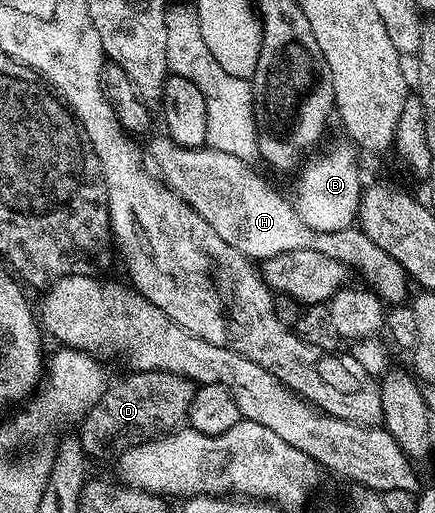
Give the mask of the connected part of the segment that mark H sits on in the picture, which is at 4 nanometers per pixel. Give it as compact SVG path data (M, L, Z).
M168 138L151 141L149 156L163 183L179 194L183 202L191 205L195 214L199 214L199 218L203 218L203 222L207 222L207 226L227 242L227 246L239 250L239 254L254 262L264 262L275 258L275 254L287 254L287 250L314 248L329 258L335 258L346 268L357 268L363 277L368 278L370 287L384 303L396 306L406 301L407 277L399 262L372 243L360 227L331 232L311 230L311 226L299 218L294 201L284 200L263 177L257 176L250 161L208 146L184 148Z

